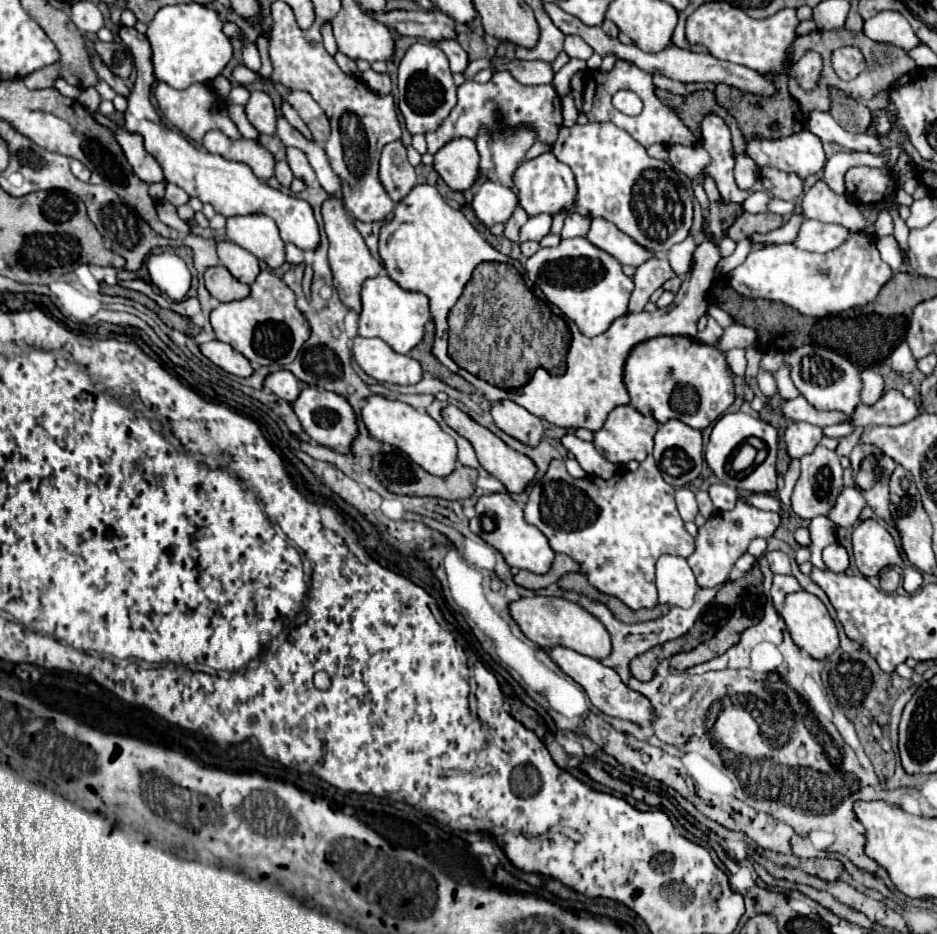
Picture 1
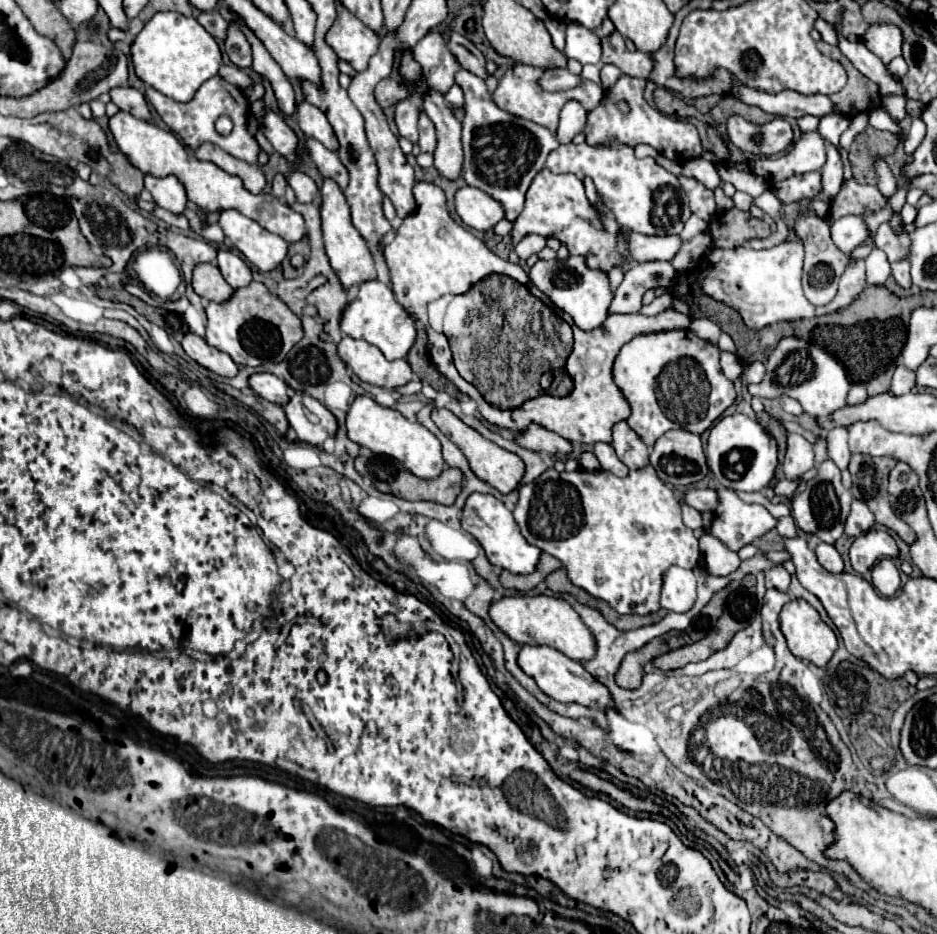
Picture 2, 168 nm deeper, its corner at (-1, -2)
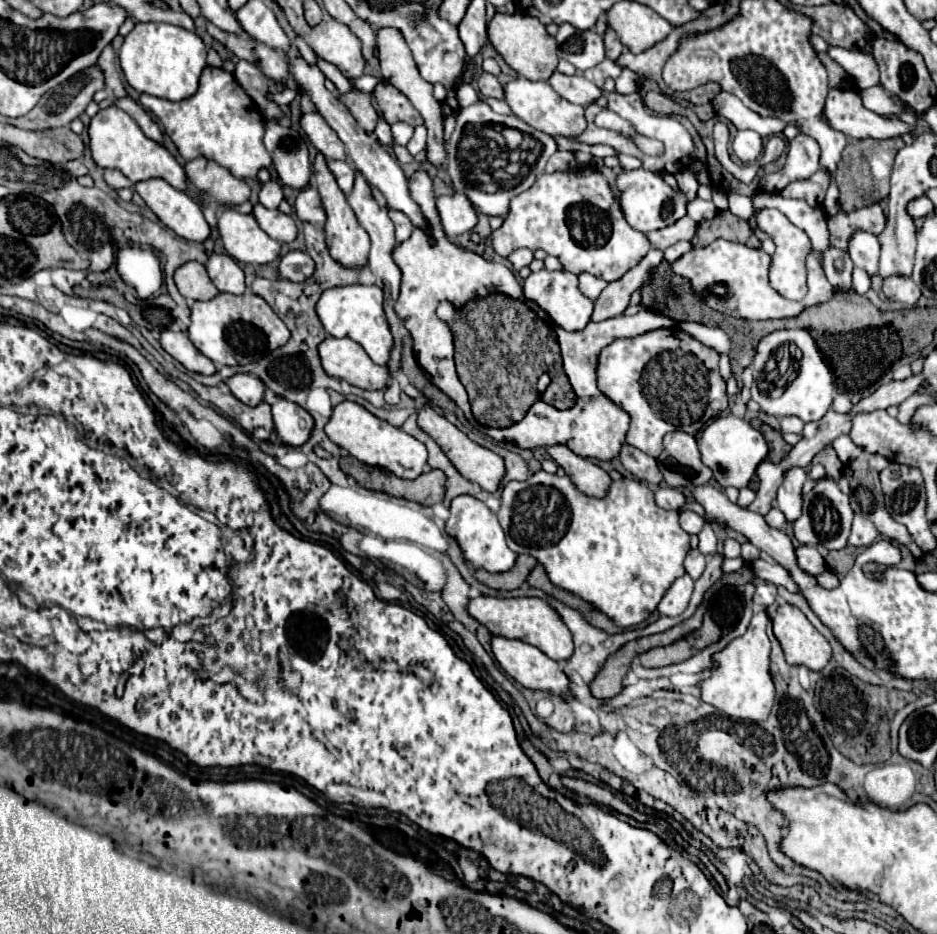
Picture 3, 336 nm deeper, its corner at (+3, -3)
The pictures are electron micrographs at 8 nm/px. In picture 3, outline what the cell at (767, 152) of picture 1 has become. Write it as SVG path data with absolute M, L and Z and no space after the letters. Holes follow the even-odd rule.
M799 133L793 141L789 141L789 153L787 153L787 163L779 173L769 173L765 175L759 185L763 191L769 193L779 193L793 181L809 179L821 165L819 165L819 143L809 137Z

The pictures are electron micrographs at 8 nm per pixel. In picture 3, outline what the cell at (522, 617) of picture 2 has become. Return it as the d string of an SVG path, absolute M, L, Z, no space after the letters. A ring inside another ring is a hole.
M481 595L467 603L467 611L473 619L485 625L491 631L491 635L519 639L523 643L535 645L553 661L567 661L569 655L573 655L573 639L569 635L569 629L565 627L561 617L543 599L535 599L535 597L501 599L501 597Z

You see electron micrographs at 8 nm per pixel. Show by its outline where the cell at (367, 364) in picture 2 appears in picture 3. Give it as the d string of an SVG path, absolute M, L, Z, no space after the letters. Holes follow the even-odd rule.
M327 337L317 347L323 371L329 377L347 381L349 385L361 387L365 391L383 389L389 379L389 369L373 363L365 349L351 339Z

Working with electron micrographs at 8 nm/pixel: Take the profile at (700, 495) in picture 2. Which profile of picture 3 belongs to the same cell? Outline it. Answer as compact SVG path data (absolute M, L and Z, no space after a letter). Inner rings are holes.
M659 487L655 491L655 503L661 507L661 509L671 509L671 511L677 511L683 503L685 503L685 497L679 489L673 489L673 487Z

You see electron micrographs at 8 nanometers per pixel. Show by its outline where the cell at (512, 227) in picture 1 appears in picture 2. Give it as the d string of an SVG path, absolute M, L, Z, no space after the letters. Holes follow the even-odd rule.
M461 68L455 74L455 82L465 92L465 118L463 118L463 150L465 150L465 172L463 178L469 186L489 192L495 200L505 206L505 218L515 222L523 210L525 192L535 174L545 166L547 154L559 146L555 134L547 128L511 116L499 110L491 102L491 94L477 74Z

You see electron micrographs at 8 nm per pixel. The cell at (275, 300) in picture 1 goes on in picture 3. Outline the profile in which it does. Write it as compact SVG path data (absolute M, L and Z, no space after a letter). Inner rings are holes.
M219 293L209 301L195 301L191 305L191 321L187 327L191 343L213 363L219 365L247 365L269 351L285 345L291 337L285 323L273 313L273 309L255 293L243 295Z

